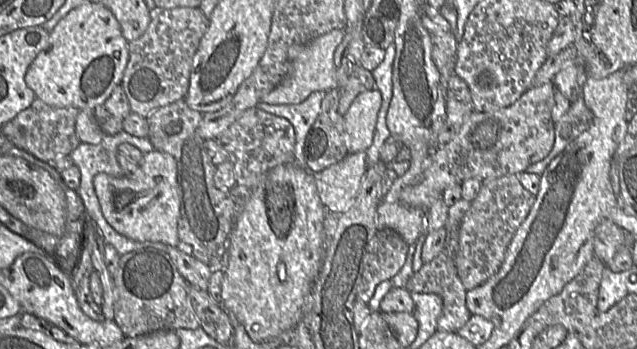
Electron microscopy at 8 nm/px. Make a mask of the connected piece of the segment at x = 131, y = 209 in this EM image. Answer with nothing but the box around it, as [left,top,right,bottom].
[93,150,181,247]

